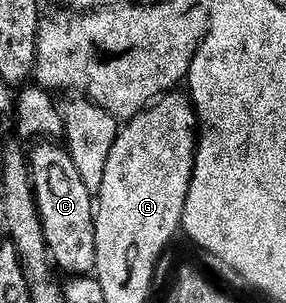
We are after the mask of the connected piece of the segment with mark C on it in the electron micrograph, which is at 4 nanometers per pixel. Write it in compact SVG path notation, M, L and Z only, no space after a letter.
M40 146L31 152L33 194L51 261L57 267L60 265L68 276L88 276L96 268L94 196L87 191L67 149L59 148Z

